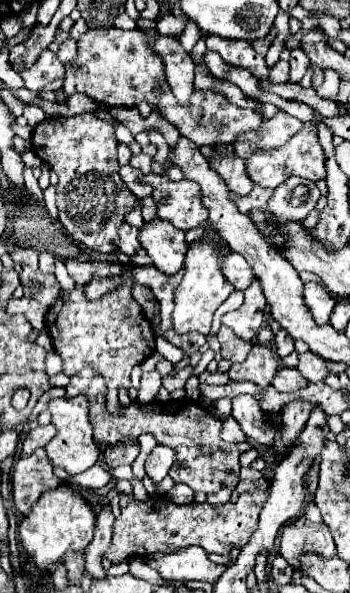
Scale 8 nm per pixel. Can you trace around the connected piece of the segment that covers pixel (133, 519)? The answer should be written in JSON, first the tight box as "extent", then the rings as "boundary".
{"extent":[105,490,267,564],"boundary":[[[255,490],[255,492],[245,492],[239,496],[239,500],[235,504],[221,504],[221,506],[203,506],[203,504],[185,504],[185,506],[177,506],[173,504],[167,496],[149,496],[149,500],[135,500],[129,494],[119,494],[121,496],[121,514],[115,518],[113,524],[113,542],[109,546],[109,550],[105,552],[105,558],[111,560],[111,564],[119,564],[125,558],[143,558],[143,554],[155,554],[155,552],[173,552],[177,548],[185,548],[185,546],[201,546],[207,554],[215,552],[221,556],[227,556],[233,548],[241,548],[245,546],[245,542],[249,542],[251,534],[257,530],[257,518],[259,518],[259,510],[265,504],[267,498],[267,490]]]}

